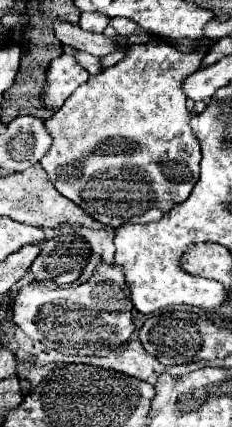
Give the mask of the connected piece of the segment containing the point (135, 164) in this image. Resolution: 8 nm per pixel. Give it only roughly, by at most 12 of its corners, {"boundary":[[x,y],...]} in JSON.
{"boundary":[[131,45],[45,121],[41,165],[99,223],[199,179],[181,85],[205,51]]}

